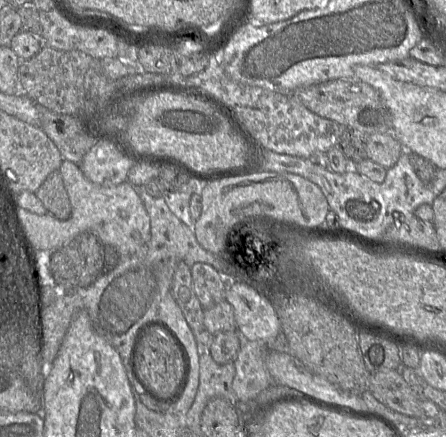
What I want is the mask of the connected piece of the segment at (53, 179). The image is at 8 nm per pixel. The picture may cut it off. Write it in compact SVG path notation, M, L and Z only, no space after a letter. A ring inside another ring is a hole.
M59 169L47 176L35 192L49 213L60 220L71 214L71 203Z

